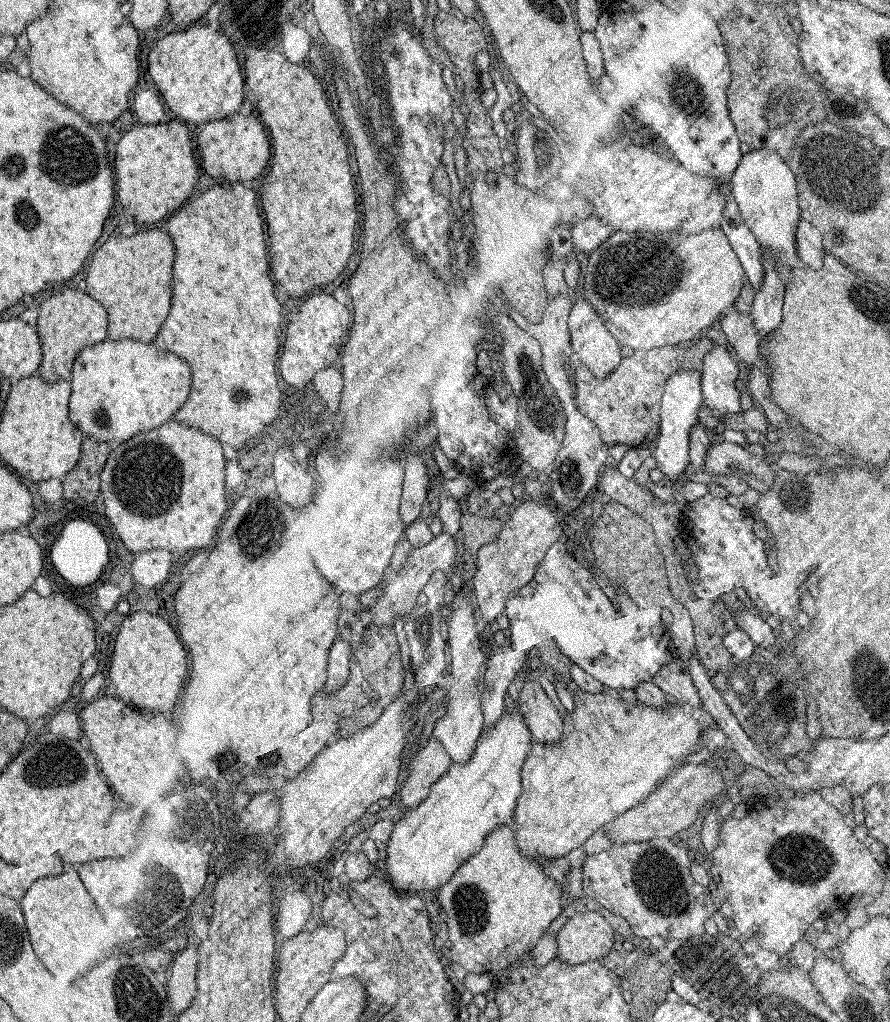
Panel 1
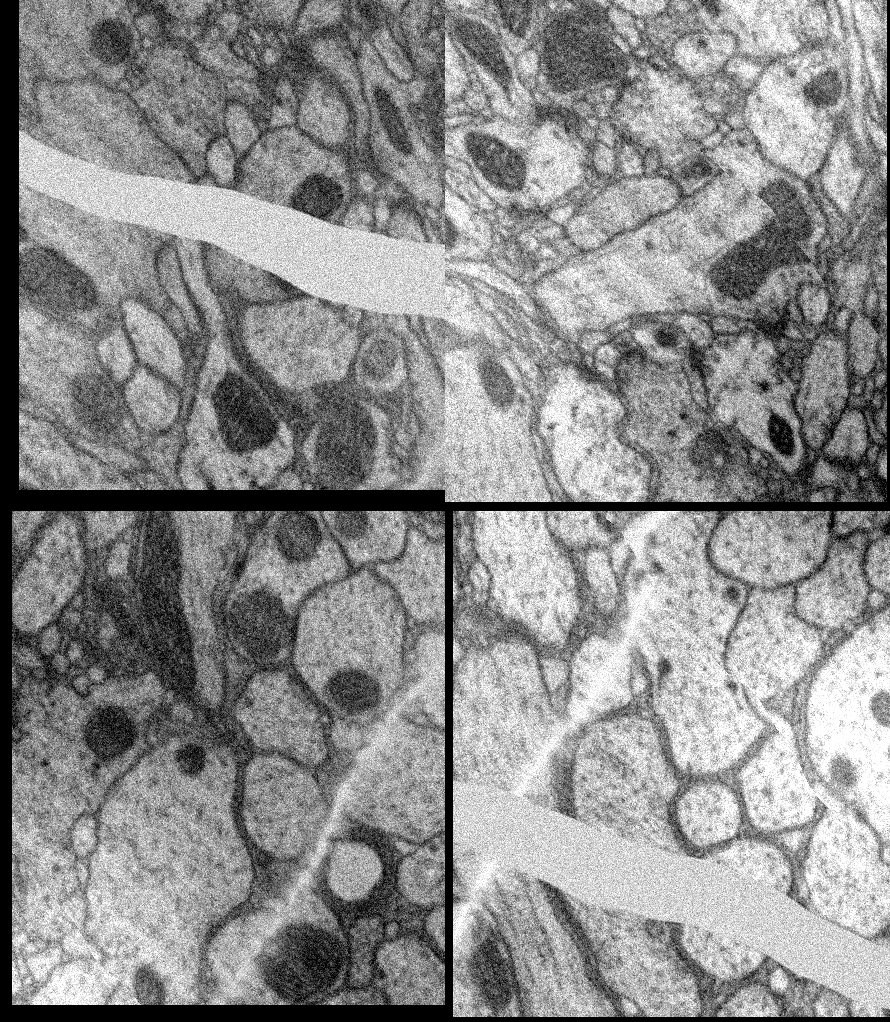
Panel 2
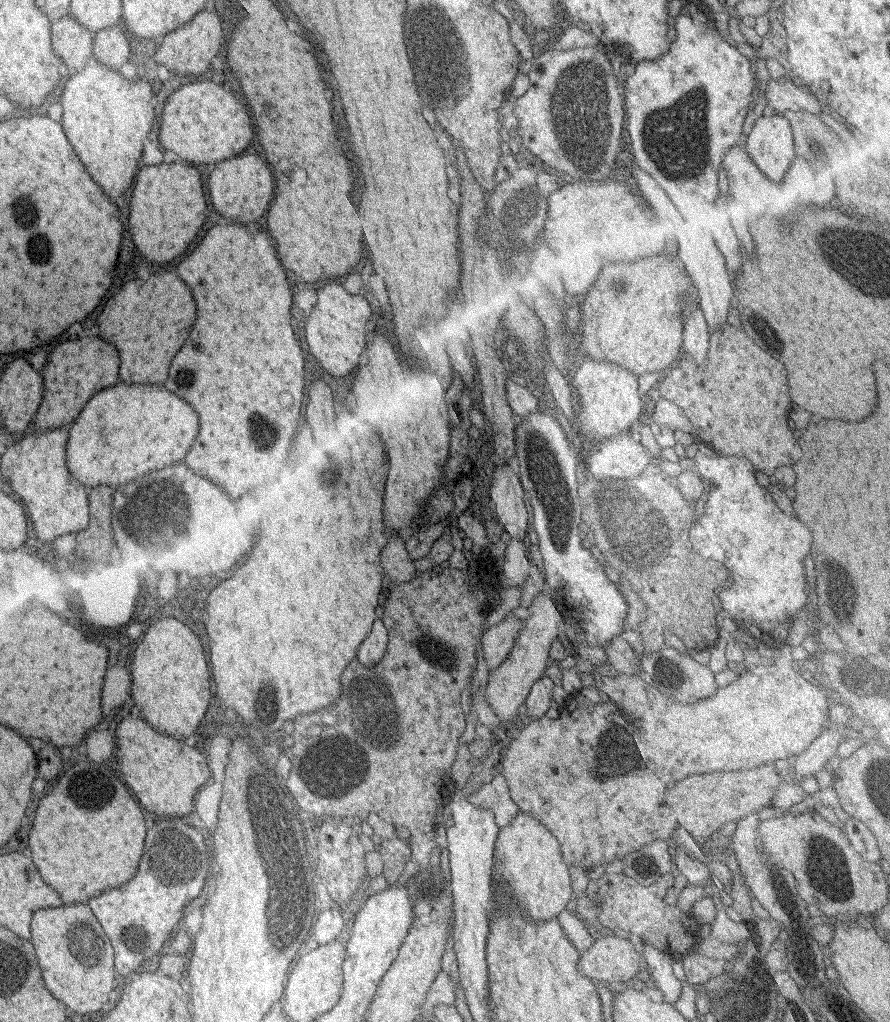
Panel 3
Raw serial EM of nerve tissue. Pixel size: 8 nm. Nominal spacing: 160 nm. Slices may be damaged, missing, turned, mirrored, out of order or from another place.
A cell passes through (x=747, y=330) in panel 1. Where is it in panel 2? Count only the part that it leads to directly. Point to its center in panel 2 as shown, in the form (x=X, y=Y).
(x=170, y=279)

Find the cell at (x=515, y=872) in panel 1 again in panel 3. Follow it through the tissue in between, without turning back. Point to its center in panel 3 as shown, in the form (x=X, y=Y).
(x=527, y=864)

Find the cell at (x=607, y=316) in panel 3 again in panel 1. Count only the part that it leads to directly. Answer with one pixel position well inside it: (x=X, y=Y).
(x=653, y=290)

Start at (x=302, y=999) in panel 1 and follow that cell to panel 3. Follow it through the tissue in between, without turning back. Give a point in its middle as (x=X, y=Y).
(x=315, y=985)

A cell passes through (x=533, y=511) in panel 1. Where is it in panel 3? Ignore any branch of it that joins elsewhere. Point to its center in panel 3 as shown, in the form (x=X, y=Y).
(x=508, y=687)

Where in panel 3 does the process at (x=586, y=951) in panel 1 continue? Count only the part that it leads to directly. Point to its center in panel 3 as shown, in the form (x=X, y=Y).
(x=610, y=961)

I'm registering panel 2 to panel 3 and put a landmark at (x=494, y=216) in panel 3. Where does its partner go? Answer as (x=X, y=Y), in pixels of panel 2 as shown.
(x=415, y=323)

